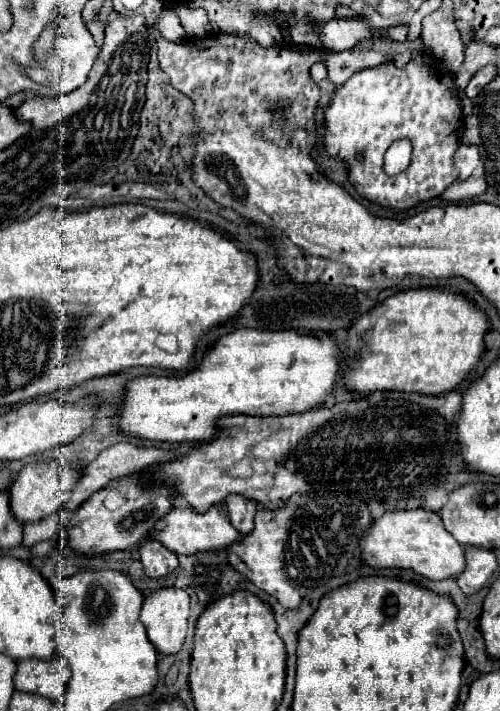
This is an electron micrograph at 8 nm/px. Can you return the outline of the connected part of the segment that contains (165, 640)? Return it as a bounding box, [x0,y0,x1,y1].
[139,588,189,654]

